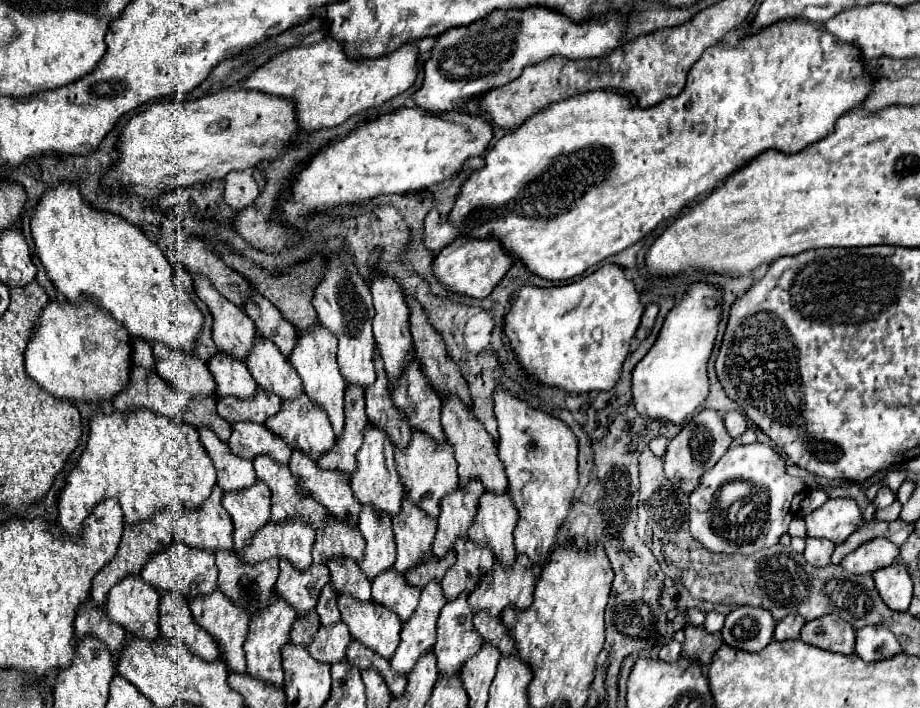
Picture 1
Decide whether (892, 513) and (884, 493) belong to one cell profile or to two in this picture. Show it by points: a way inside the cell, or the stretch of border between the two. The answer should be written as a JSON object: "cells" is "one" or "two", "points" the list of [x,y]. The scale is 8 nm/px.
{"cells":"two","points":[[877,509],[885,509],[891,506],[891,504],[893,504],[893,502],[895,502],[896,499]]}

